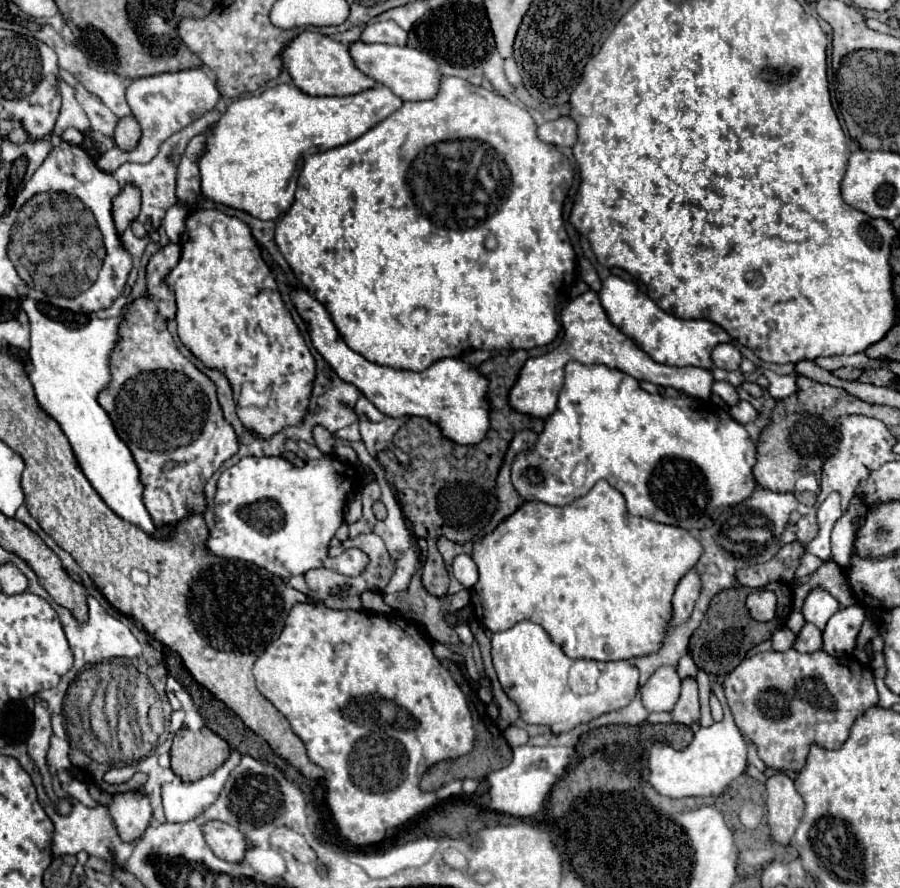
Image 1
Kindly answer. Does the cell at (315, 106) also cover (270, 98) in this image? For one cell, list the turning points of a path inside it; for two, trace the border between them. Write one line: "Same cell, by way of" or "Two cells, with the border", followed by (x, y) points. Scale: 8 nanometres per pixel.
Same cell, by way of (293, 103)

